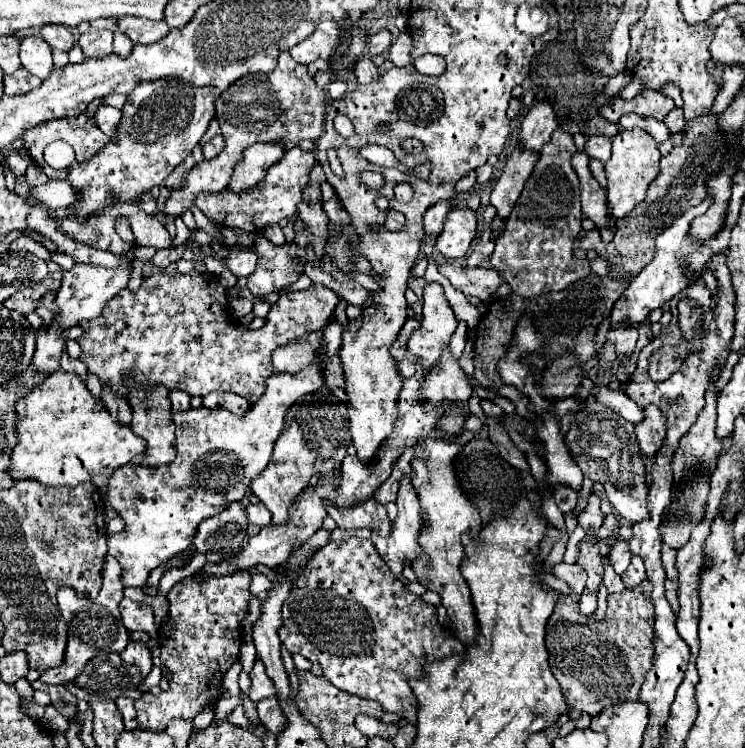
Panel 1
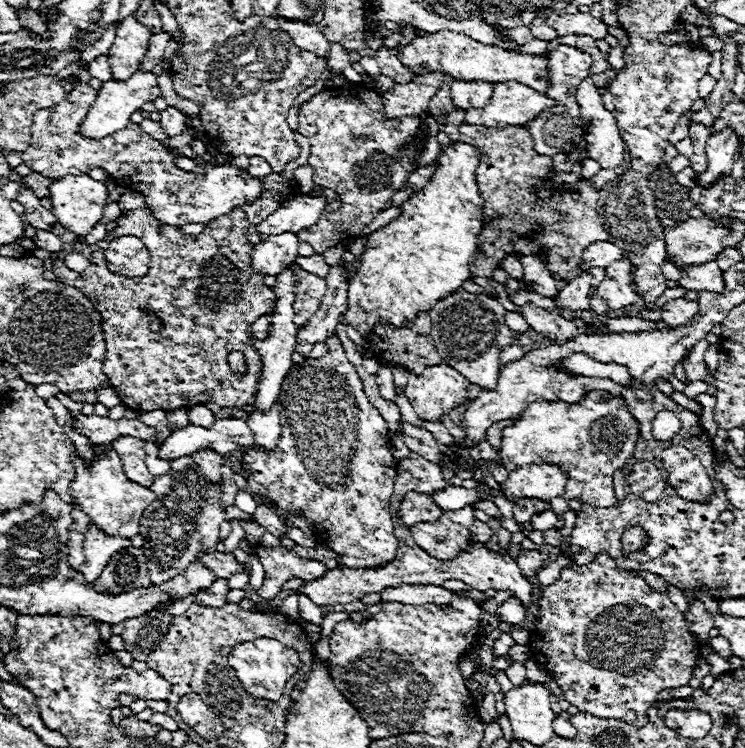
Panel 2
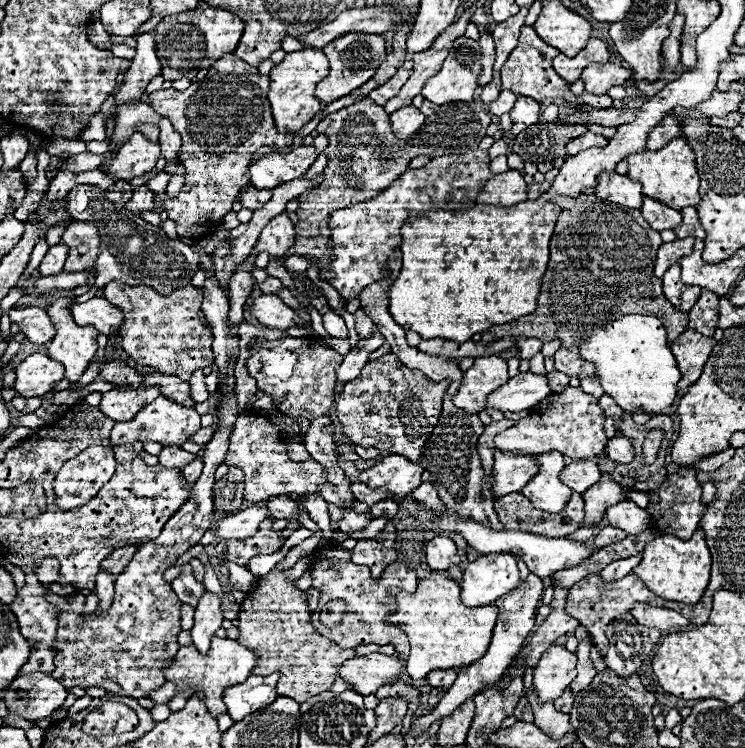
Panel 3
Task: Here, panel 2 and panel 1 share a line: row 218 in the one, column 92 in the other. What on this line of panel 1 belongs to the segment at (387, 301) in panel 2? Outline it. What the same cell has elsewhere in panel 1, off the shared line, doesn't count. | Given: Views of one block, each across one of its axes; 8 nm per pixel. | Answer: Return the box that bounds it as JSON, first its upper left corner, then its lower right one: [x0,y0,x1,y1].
[10,372,146,488]

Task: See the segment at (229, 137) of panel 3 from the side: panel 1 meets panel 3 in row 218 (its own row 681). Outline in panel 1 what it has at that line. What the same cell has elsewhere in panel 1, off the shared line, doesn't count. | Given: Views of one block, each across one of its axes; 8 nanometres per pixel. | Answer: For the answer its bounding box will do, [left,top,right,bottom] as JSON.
[134,572,250,730]

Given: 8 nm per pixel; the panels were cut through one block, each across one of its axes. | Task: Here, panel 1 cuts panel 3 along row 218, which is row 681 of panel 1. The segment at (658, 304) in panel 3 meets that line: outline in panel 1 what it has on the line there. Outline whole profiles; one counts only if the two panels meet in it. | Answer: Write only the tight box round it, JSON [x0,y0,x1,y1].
[546,580,656,716]

